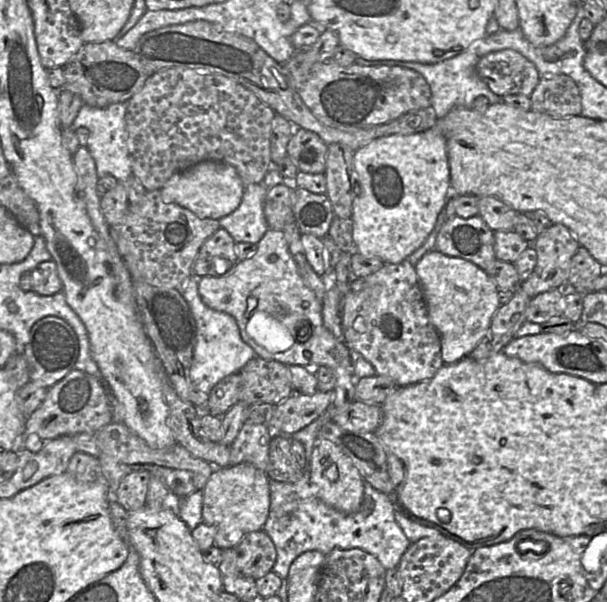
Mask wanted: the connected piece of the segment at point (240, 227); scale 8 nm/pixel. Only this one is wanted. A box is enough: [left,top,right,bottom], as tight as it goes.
[218,183,269,245]

